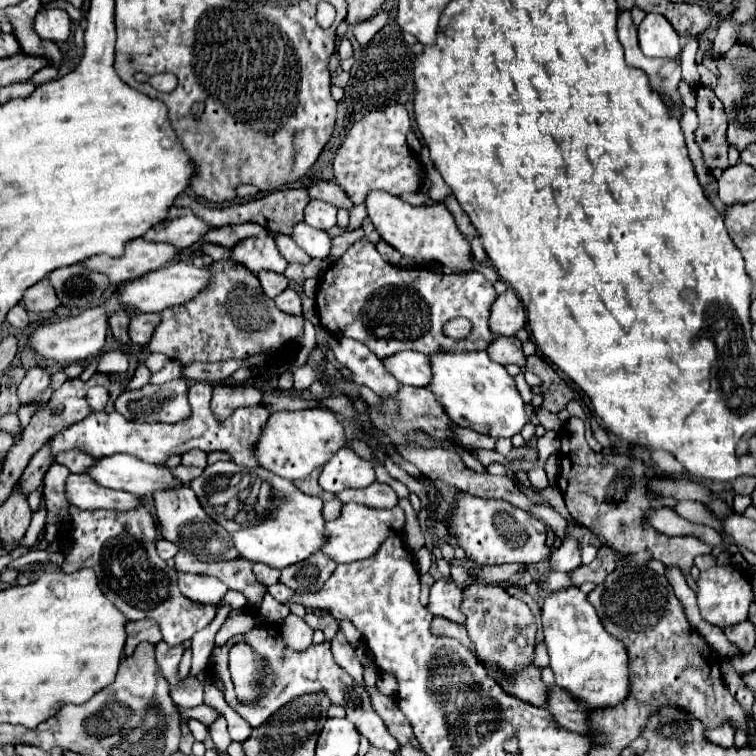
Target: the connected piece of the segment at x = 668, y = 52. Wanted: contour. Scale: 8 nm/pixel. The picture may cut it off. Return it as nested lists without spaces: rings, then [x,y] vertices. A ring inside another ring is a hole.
[[[646,14],[638,26],[638,42],[650,58],[676,58],[680,52],[680,38],[662,14]]]

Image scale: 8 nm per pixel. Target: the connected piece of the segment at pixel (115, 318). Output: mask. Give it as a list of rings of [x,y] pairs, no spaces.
[[[118,310],[116,314],[112,314],[112,318],[108,320],[110,324],[110,330],[112,334],[122,342],[122,344],[128,344],[128,322],[130,322],[130,316],[124,314],[124,310]]]

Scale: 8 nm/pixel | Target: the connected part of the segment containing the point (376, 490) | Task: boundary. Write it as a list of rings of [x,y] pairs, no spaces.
[[[372,482],[370,486],[360,488],[360,490],[344,490],[336,494],[336,498],[342,504],[356,502],[370,508],[394,508],[398,504],[396,492],[388,484],[382,484],[382,482]]]

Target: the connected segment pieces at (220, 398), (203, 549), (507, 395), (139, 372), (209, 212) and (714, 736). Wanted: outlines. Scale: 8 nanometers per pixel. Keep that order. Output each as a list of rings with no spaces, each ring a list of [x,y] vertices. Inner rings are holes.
[[[218,384],[214,386],[214,396],[210,402],[210,410],[214,418],[220,422],[230,418],[236,408],[244,404],[260,404],[262,392],[254,386],[228,386],[228,384]]]
[[[176,486],[176,490],[160,490],[160,494],[154,494],[154,508],[156,518],[160,522],[160,534],[162,538],[174,542],[178,548],[188,550],[192,554],[200,554],[208,560],[232,560],[238,558],[238,552],[228,536],[226,530],[216,526],[216,522],[204,514],[200,508],[200,502],[196,500],[196,494],[190,488]]]
[[[484,350],[478,352],[440,352],[430,356],[432,382],[426,386],[454,424],[488,434],[492,438],[512,438],[528,422],[524,400],[516,390],[514,378],[498,362],[492,362]]]
[[[140,364],[140,366],[136,368],[136,372],[134,372],[132,382],[128,384],[128,390],[134,390],[134,388],[140,388],[140,386],[148,384],[148,382],[150,382],[150,376],[152,376],[152,372],[150,372],[146,366]]]
[[[282,188],[282,190],[276,190],[268,196],[264,196],[264,198],[242,202],[242,204],[232,204],[232,206],[224,206],[224,208],[202,206],[198,200],[192,200],[188,194],[180,194],[180,198],[176,200],[174,206],[192,208],[194,214],[200,214],[200,218],[204,218],[204,222],[208,222],[214,228],[220,228],[220,226],[226,226],[226,224],[256,222],[272,234],[292,234],[292,226],[302,222],[302,214],[304,214],[304,208],[306,208],[308,202],[310,202],[310,198],[308,198],[308,192],[304,188],[298,188],[298,190],[296,188]]]
[[[724,724],[720,728],[712,728],[706,732],[710,742],[716,742],[720,746],[734,746],[734,730],[732,724]]]

